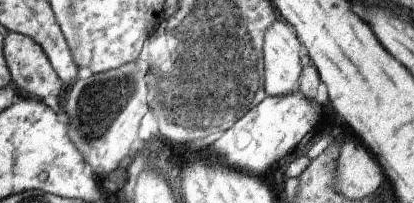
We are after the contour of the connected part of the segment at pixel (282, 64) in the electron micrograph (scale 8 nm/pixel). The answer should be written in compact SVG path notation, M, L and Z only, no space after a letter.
M278 17L267 29L263 37L263 60L265 61L264 89L267 96L285 96L299 90L300 74L300 40L292 25Z

